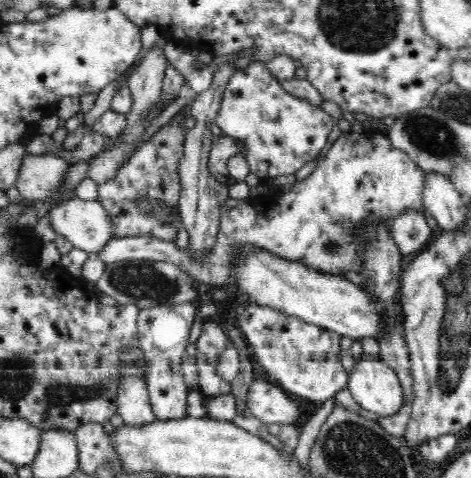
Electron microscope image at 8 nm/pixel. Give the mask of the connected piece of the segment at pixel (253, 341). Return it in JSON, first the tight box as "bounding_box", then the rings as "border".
{"bounding_box":[231,303,350,401],"border":[[[252,303],[234,305],[231,314],[246,337],[252,358],[262,369],[263,380],[268,379],[272,385],[310,401],[326,401],[348,386],[350,373],[340,365],[342,336],[339,333]]]}

